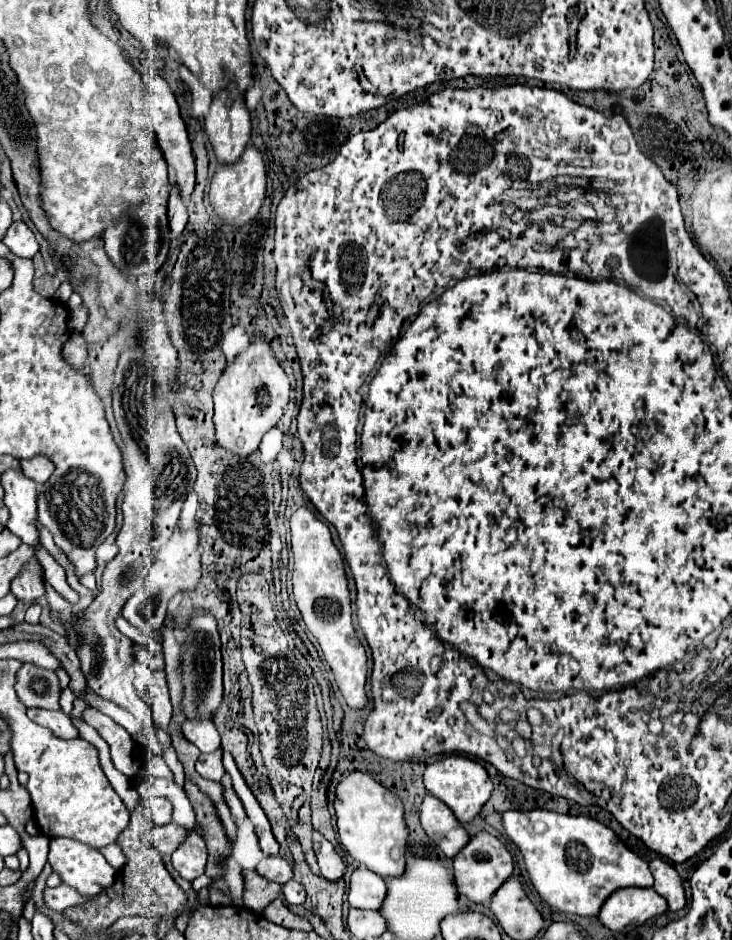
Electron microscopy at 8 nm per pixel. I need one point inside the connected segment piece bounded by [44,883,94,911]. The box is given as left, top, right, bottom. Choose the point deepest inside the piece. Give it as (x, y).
(61, 897)

